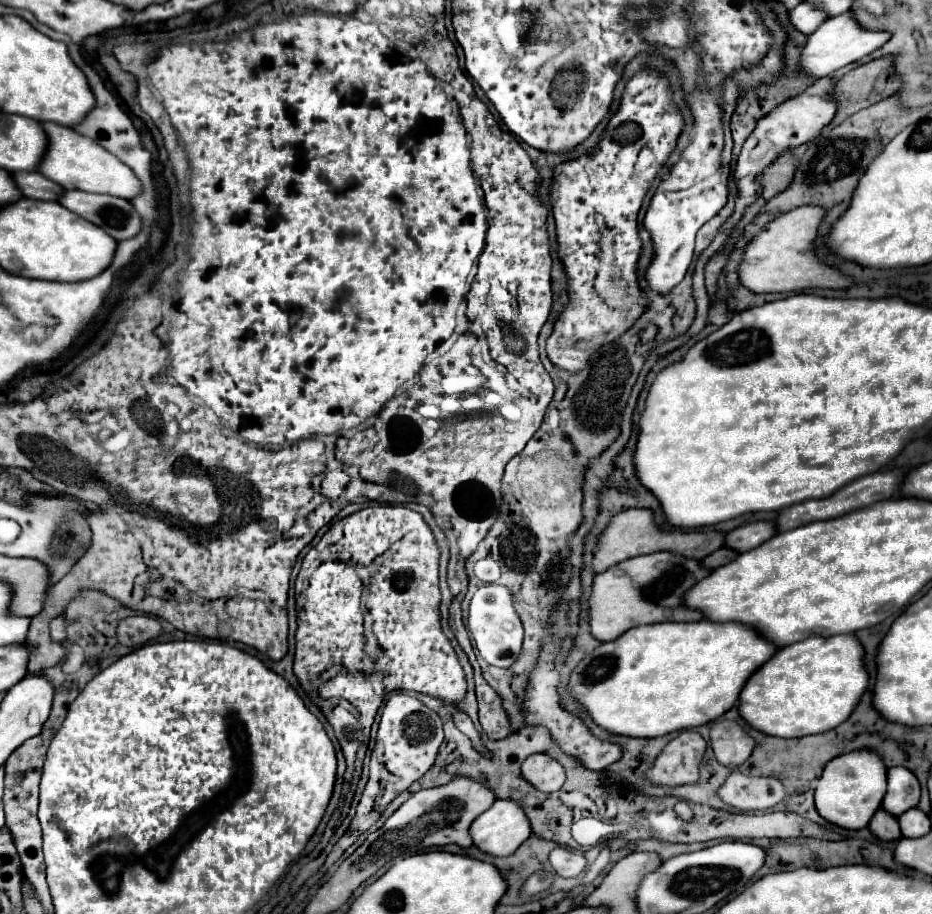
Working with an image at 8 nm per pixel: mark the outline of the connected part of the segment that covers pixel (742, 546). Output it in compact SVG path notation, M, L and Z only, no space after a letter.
M757 521L747 523L743 527L737 527L725 535L725 547L737 553L751 551L771 539L775 535L775 523L773 521Z

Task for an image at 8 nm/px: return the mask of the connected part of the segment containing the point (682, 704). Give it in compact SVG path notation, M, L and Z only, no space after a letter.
M655 623L625 631L615 641L601 643L587 653L571 671L569 693L591 715L593 723L621 737L653 739L683 729L695 729L711 723L729 711L747 683L749 675L759 669L777 651L755 631L739 623Z

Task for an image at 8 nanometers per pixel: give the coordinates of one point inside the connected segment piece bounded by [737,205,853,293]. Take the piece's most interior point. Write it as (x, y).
(779, 259)

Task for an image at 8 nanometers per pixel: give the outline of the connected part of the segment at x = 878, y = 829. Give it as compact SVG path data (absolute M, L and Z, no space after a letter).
M879 809L873 815L873 819L869 823L869 831L881 841L897 841L897 839L901 839L897 819L893 815L889 815L887 811L883 811L883 809Z

